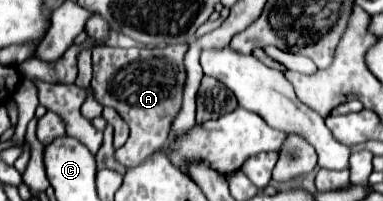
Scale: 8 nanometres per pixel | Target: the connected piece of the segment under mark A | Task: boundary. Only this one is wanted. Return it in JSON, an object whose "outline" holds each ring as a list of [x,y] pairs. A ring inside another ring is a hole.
{"outline":[[[167,45],[163,49],[155,47],[93,47],[93,81],[91,91],[101,107],[115,109],[123,121],[129,125],[129,139],[123,147],[115,149],[115,161],[125,169],[133,169],[143,163],[153,151],[163,149],[167,143],[167,133],[171,131],[171,121],[179,111],[185,85],[183,57],[187,45]]]}

